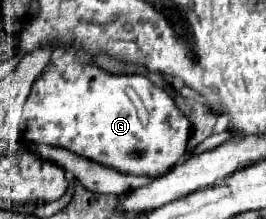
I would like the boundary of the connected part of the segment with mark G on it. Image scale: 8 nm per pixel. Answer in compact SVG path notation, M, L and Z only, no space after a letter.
M54 50L52 54L52 68L46 70L32 86L32 92L24 104L24 110L22 110L22 132L20 132L20 138L24 142L36 142L36 144L48 144L48 146L62 146L64 150L72 150L74 154L82 154L82 158L88 158L96 164L104 164L104 166L112 166L114 170L118 172L124 172L124 174L134 174L134 176L150 176L150 178L156 178L156 176L164 176L168 170L172 170L178 162L184 160L184 156L188 154L188 138L190 138L190 122L188 118L184 116L184 112L176 106L176 102L160 88L156 88L146 76L142 74L112 74L112 72L106 72L102 70L100 66L94 64L94 54L72 54L72 50Z

